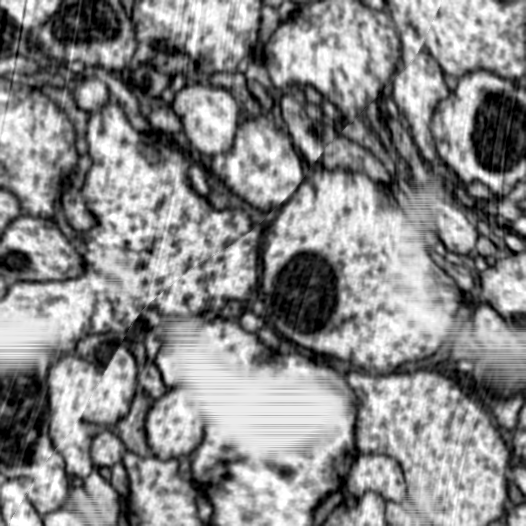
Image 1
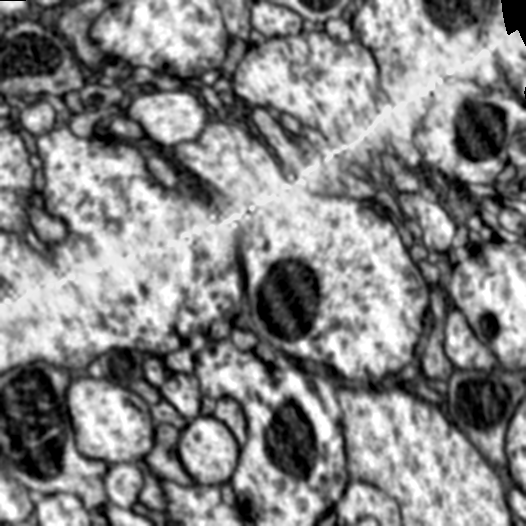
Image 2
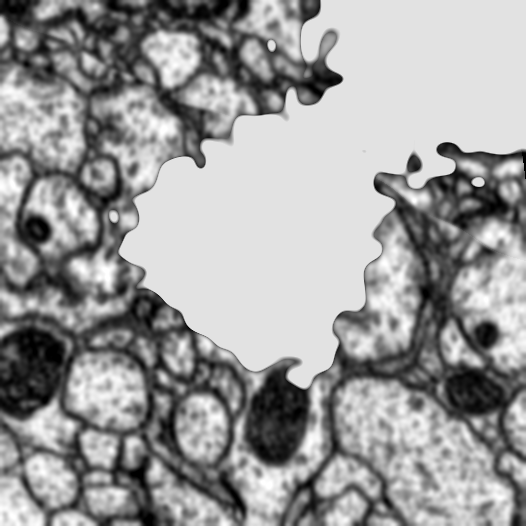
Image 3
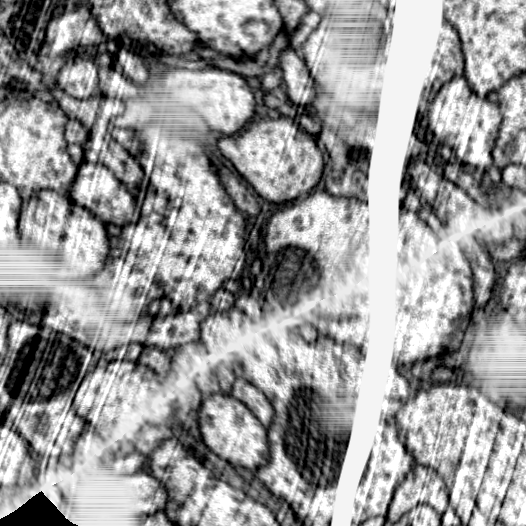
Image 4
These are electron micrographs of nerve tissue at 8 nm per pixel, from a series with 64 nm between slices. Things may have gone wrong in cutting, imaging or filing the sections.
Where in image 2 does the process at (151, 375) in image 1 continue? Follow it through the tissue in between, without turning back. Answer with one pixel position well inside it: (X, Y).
(165, 412)

